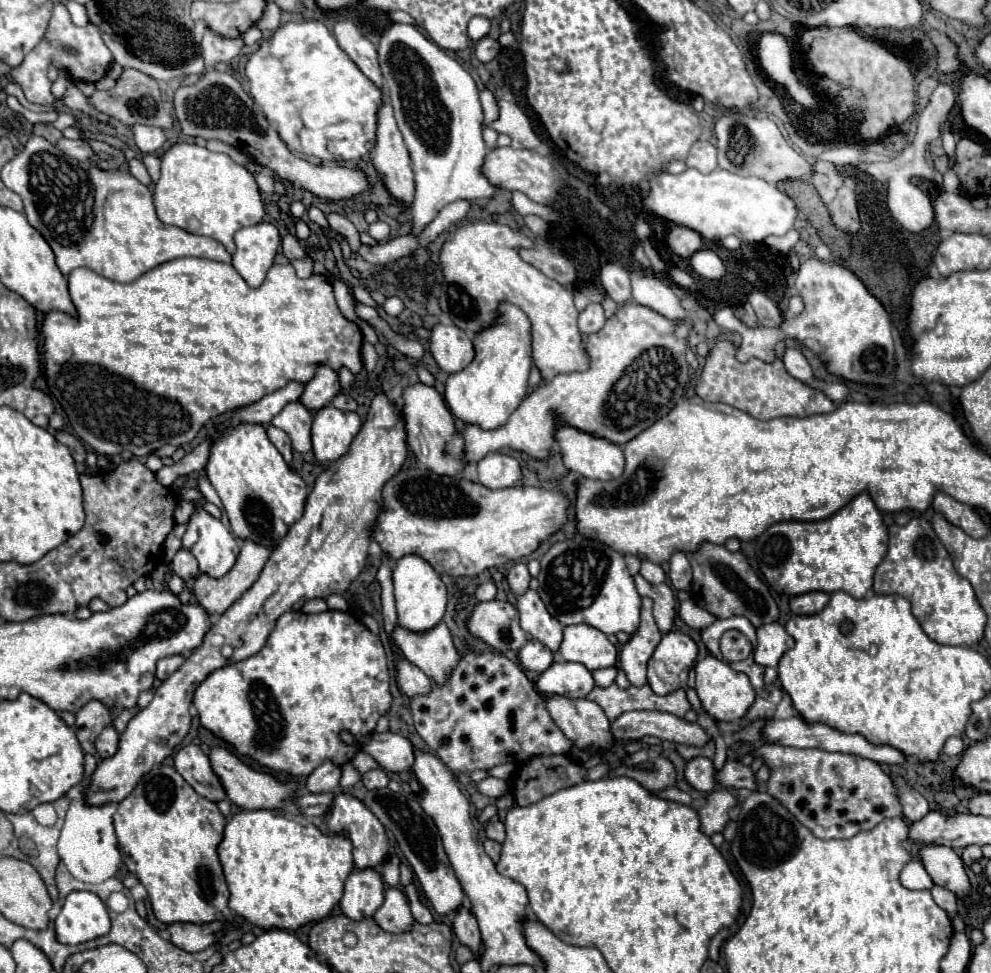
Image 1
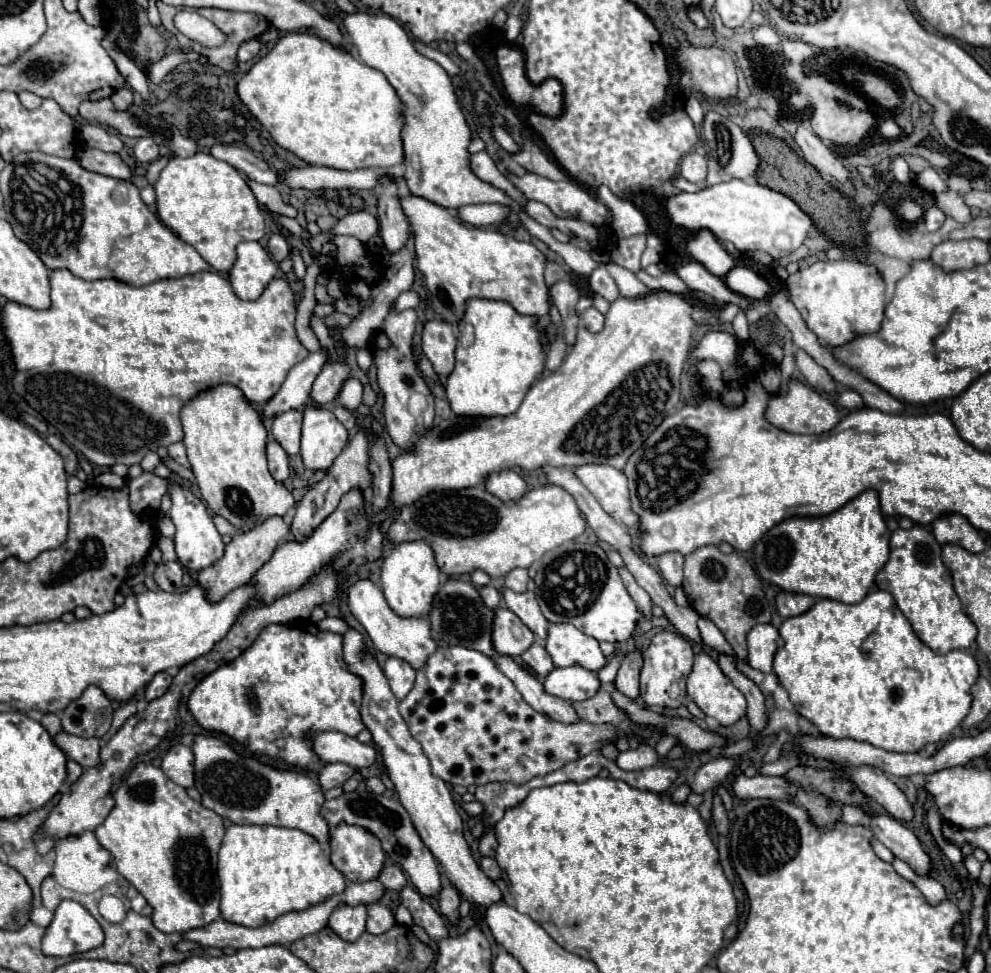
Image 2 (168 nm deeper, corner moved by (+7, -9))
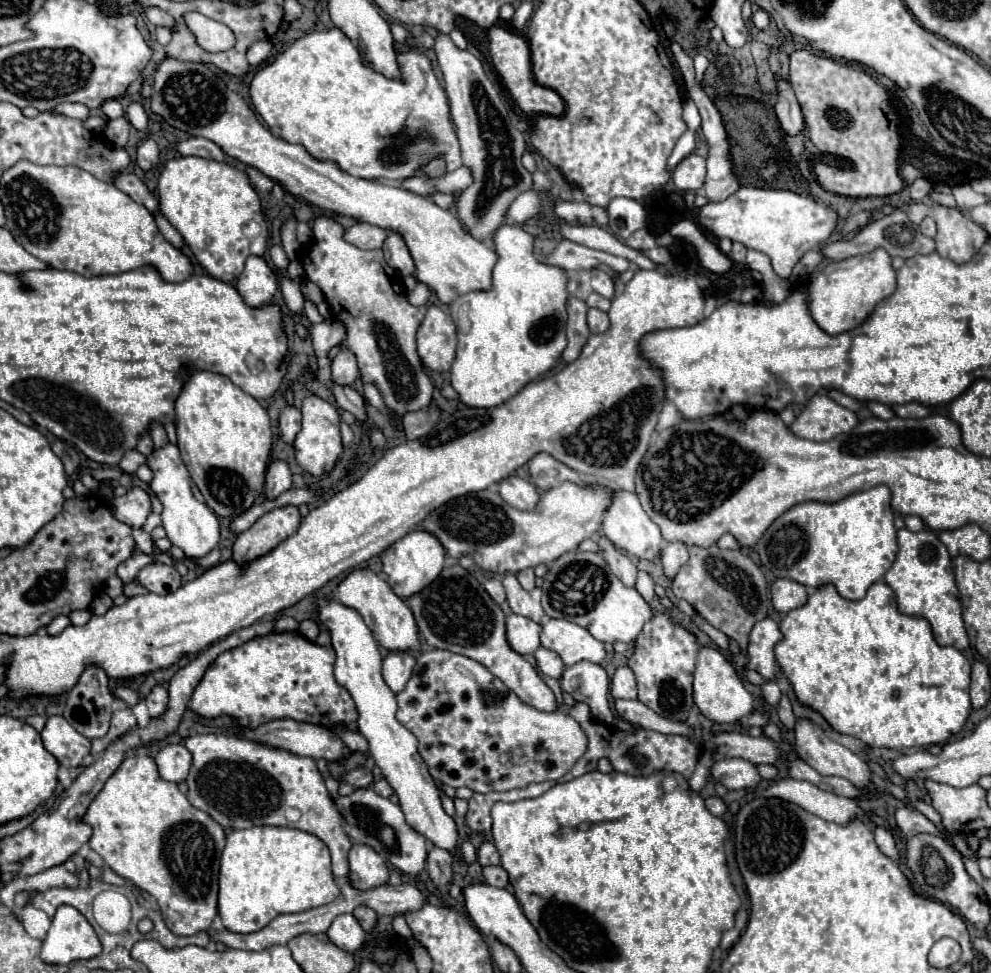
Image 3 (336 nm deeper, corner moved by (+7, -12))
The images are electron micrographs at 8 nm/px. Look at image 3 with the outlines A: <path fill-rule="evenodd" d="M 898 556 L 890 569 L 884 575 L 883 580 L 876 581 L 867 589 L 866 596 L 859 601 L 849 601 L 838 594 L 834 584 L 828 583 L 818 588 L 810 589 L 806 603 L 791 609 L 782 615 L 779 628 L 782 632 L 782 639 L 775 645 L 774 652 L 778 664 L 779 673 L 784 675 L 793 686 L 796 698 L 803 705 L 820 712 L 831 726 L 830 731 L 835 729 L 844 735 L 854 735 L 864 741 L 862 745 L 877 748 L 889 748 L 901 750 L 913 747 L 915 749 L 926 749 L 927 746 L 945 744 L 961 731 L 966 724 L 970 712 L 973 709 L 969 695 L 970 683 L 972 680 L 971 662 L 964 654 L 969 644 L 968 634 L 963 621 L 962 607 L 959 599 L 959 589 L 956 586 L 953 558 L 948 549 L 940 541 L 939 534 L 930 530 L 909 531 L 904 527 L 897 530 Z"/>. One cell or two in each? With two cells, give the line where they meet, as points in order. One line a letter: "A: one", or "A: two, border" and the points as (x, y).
A: two, border (884, 579), (893, 591), (901, 612), (923, 616), (940, 645), (951, 645), (963, 651)

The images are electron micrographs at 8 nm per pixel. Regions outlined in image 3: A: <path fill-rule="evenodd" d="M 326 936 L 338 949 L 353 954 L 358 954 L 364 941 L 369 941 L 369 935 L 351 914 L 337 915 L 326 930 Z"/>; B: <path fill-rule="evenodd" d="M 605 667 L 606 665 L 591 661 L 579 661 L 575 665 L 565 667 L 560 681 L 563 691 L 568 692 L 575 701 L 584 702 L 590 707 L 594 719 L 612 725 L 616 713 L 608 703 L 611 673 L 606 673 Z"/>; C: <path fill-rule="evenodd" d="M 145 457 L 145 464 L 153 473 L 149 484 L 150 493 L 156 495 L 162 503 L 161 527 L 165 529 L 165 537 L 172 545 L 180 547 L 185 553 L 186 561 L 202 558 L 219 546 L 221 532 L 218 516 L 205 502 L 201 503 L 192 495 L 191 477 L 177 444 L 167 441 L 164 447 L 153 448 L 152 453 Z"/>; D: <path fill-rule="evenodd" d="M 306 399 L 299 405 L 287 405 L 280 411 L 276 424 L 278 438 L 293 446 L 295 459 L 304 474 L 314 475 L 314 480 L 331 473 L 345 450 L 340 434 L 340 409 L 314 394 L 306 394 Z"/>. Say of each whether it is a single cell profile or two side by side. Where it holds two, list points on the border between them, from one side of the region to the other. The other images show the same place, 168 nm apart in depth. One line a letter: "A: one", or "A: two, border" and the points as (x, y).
A: one
B: one
C: one
D: two, border (298, 405), (300, 427), (293, 439), (293, 445)

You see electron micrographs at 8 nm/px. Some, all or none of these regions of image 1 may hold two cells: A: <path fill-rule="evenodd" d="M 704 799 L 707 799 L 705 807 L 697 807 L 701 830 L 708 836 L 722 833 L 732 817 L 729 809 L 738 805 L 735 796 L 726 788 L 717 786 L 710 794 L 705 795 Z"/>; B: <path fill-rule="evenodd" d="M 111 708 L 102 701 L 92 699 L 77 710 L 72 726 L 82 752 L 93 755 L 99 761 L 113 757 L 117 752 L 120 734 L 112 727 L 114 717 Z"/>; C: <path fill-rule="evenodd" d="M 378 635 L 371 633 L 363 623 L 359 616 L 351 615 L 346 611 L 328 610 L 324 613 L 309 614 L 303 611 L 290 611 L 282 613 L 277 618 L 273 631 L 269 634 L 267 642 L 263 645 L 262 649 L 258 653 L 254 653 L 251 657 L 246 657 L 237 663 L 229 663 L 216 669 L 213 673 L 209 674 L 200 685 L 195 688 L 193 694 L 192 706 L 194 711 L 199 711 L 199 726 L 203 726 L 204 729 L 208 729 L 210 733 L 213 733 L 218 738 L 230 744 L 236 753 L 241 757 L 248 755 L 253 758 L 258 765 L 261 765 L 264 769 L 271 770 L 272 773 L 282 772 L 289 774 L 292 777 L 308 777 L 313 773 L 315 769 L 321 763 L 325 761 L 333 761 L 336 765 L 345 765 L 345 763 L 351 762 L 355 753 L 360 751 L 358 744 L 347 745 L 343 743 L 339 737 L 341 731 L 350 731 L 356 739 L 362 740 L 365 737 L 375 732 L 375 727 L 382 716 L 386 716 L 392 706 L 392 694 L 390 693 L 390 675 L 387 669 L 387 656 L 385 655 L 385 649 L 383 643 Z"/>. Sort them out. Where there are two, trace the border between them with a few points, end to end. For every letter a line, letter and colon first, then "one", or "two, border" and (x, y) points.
A: one
B: two, border (111, 726), (105, 726), (94, 739), (93, 743), (97, 758)
C: one

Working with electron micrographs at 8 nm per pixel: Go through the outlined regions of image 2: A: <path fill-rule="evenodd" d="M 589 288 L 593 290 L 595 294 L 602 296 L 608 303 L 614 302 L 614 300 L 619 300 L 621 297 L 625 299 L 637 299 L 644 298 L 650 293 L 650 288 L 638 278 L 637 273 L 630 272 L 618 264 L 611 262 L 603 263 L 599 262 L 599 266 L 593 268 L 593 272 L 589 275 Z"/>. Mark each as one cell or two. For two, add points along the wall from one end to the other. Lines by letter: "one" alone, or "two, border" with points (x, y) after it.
A: two, border (607, 263), (607, 272), (614, 280), (621, 296)

